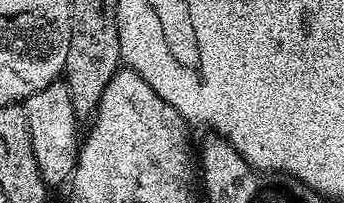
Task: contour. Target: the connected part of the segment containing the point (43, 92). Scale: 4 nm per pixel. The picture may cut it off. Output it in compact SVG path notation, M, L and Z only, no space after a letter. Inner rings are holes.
M59 79L27 97L24 108L28 115L28 132L32 135L32 151L36 155L36 167L40 167L40 175L47 187L65 186L74 175L78 162L78 128L80 122L72 107L72 95L68 91L65 80Z

